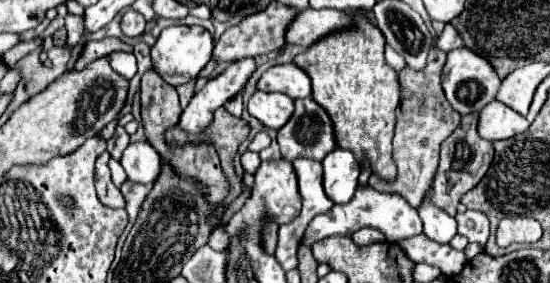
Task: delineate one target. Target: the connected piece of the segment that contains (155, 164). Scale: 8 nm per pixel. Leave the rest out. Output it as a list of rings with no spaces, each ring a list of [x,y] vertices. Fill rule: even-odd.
[[[149,141],[131,143],[121,157],[121,165],[127,177],[135,183],[153,183],[161,171],[161,155],[149,145]]]

